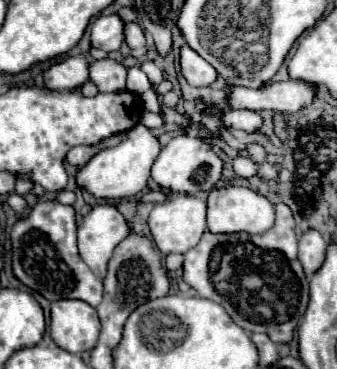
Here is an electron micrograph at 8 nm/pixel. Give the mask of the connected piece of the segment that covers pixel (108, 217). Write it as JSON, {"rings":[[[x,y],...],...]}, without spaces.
{"rings":[[[96,205],[78,227],[78,251],[82,261],[104,279],[112,249],[126,235],[126,221],[114,205]]]}

